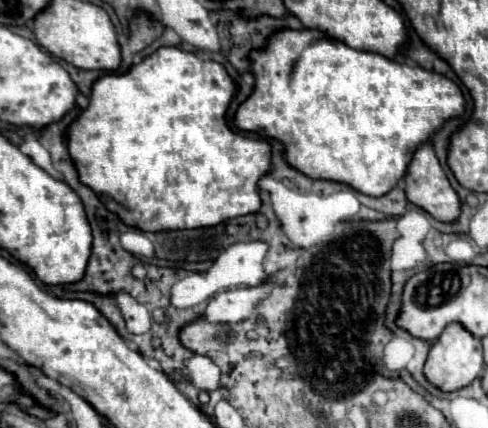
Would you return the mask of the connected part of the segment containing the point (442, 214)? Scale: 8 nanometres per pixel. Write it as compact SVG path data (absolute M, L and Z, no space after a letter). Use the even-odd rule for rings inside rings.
M422 143L414 151L412 161L408 163L408 169L406 169L406 175L404 175L404 183L406 183L408 201L422 207L424 211L428 211L438 221L454 221L458 217L458 211L460 211L458 195L450 187L450 181L448 181L446 173L442 171L442 167L440 167L440 163L438 163L438 159L436 159L436 155L434 155L434 151L428 143Z

